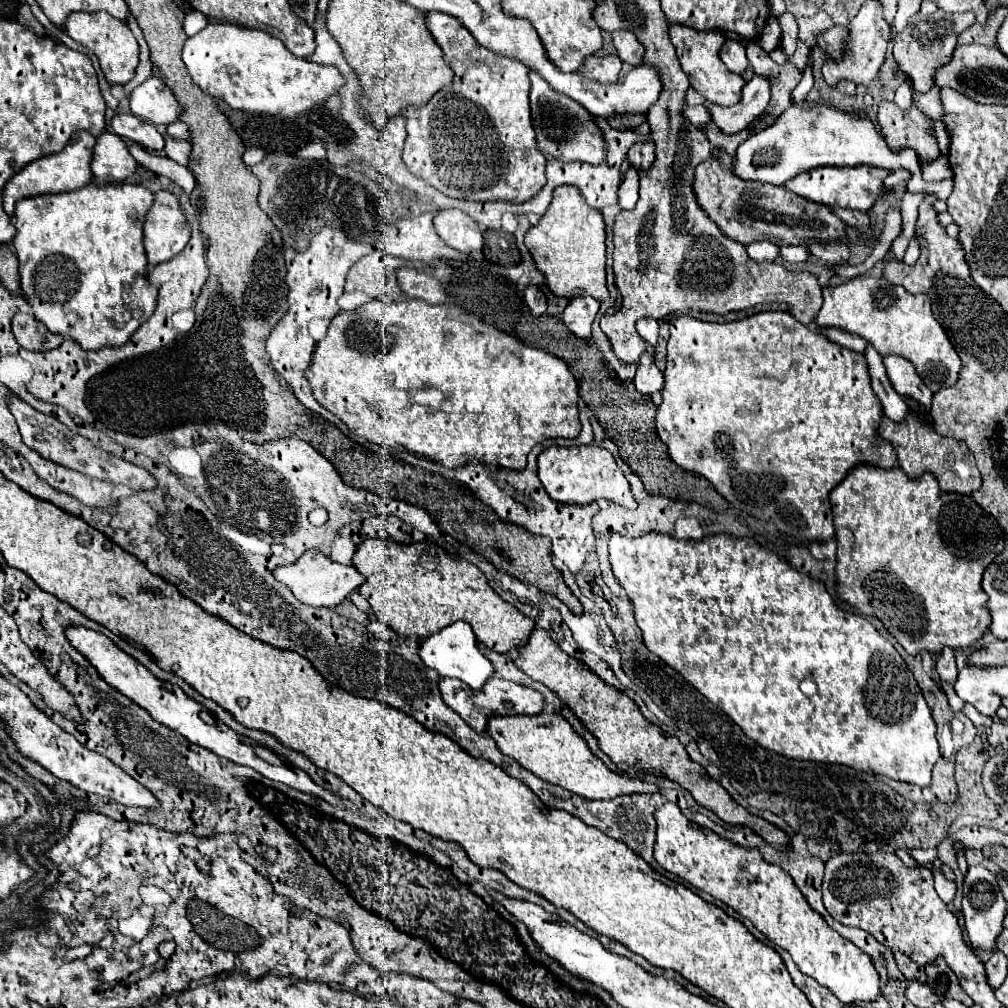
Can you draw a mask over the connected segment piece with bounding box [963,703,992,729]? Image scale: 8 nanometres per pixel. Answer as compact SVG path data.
M966 703L966 707L963 709L964 715L978 727L978 729L984 729L984 727L990 727L992 719L988 715L982 715L976 707L970 707L970 703Z

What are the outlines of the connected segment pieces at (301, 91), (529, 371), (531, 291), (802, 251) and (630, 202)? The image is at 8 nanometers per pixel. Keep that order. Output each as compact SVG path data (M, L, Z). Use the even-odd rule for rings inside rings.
M210 23L194 37L188 37L182 61L194 83L214 99L226 101L232 109L296 117L318 109L328 95L336 95L342 77L336 67L310 63L292 55L278 39L266 31L240 27L234 23Z
M404 299L404 301L394 301L394 303L370 301L362 307L358 307L356 311L338 313L328 327L326 337L316 343L312 363L306 369L306 379L312 385L314 399L322 407L326 407L330 413L334 413L342 423L346 423L352 433L382 447L397 448L402 446L412 453L418 453L418 455L428 457L432 461L438 461L444 467L462 467L468 461L480 461L484 465L498 465L498 467L520 471L526 467L526 457L534 445L542 443L544 439L556 439L556 437L574 439L580 433L578 385L562 359L558 359L546 351L528 347L522 341L512 339L510 335L498 331L496 327L482 323L476 315L466 313L458 307L448 307L448 305L428 305L428 303L422 303L416 299Z
M530 285L524 289L524 299L526 299L534 317L540 317L546 313L546 297L536 285Z
M782 247L780 249L780 257L790 263L806 263L808 255L810 253L806 247Z
M630 167L626 173L626 179L618 189L618 205L622 209L632 209L636 201L638 201L638 171Z

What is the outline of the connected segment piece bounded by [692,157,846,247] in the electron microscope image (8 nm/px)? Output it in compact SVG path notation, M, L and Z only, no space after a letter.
M710 157L696 167L694 177L694 195L702 211L722 229L722 233L738 243L754 243L754 241L770 241L778 247L782 245L804 245L806 239L822 239L834 241L844 237L846 225L826 207L798 195L790 193L784 187L774 187L758 181L738 179L728 169L724 171L718 159Z

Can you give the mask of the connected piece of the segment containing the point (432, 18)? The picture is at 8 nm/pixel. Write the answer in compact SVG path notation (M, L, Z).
M440 11L426 13L426 25L432 33L434 41L440 45L444 53L444 61L454 71L454 81L450 87L440 89L428 105L410 107L406 111L406 147L404 147L404 163L408 169L454 199L470 199L470 201L528 201L534 197L542 185L546 183L546 157L538 151L534 143L536 135L532 129L530 117L530 79L528 67L510 57L496 57L486 47L478 47L474 37L454 19L452 15L442 15Z

